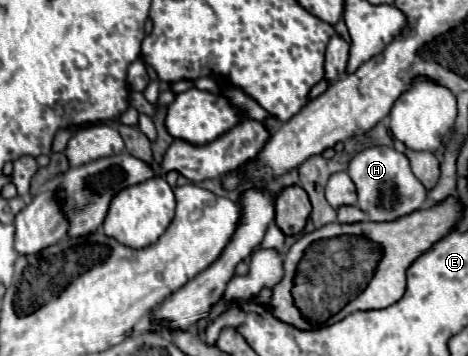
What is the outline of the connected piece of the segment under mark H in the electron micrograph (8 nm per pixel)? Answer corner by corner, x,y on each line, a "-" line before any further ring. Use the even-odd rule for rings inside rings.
369,147
363,149
361,153
357,153
351,163
349,163
349,177
353,179
355,187
357,187
357,195
359,195
359,209
367,213
367,217
371,221
393,221
395,215
403,217
409,215
417,209
421,209
427,201
427,189
423,187
423,183
413,175
411,167
409,167
409,159
395,151
393,147
-
395,187
395,207
391,207
391,211
387,211
387,207
379,207
379,195
383,195
383,191
389,191

